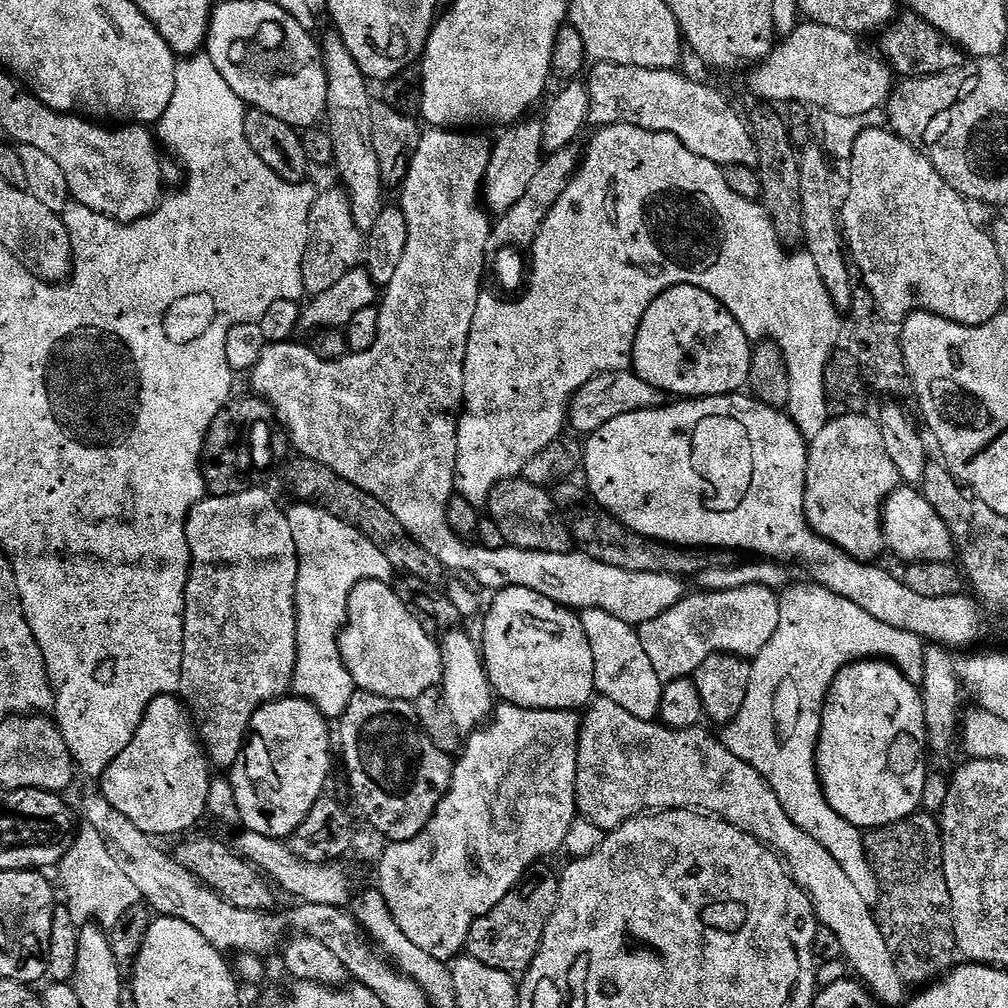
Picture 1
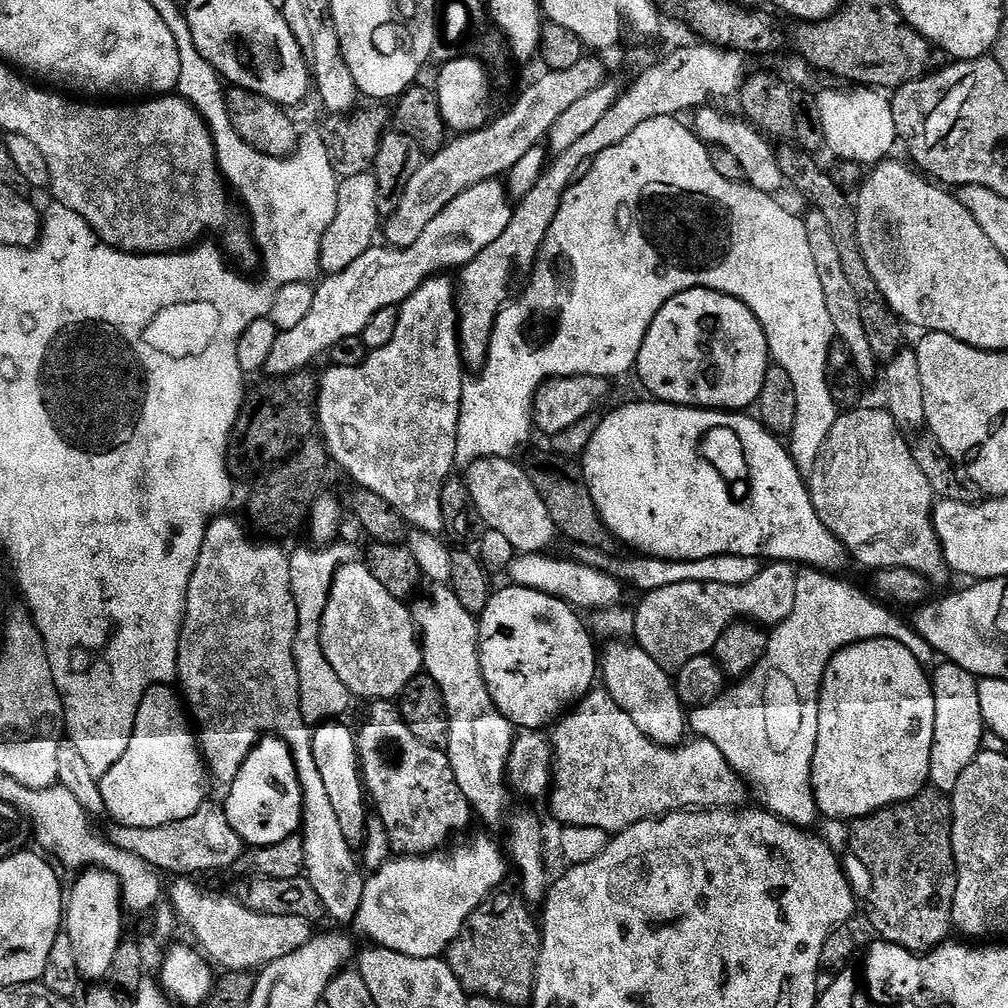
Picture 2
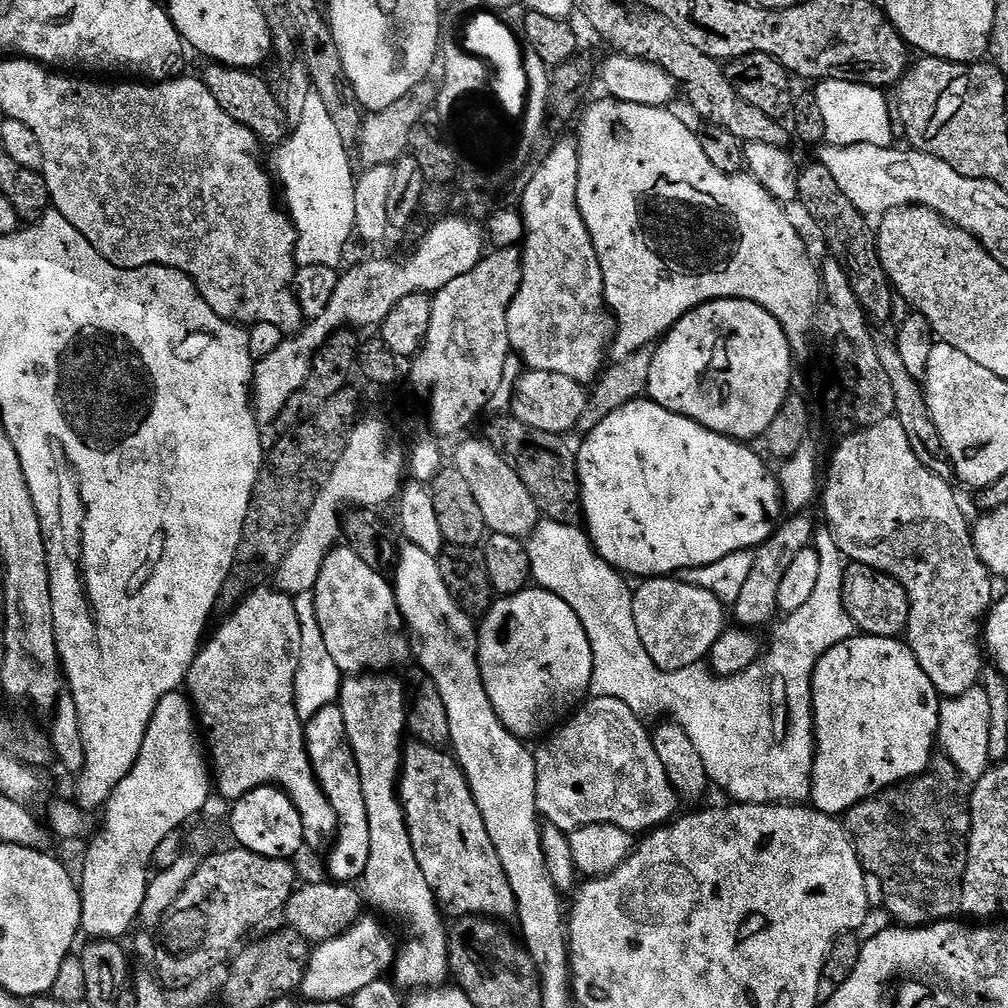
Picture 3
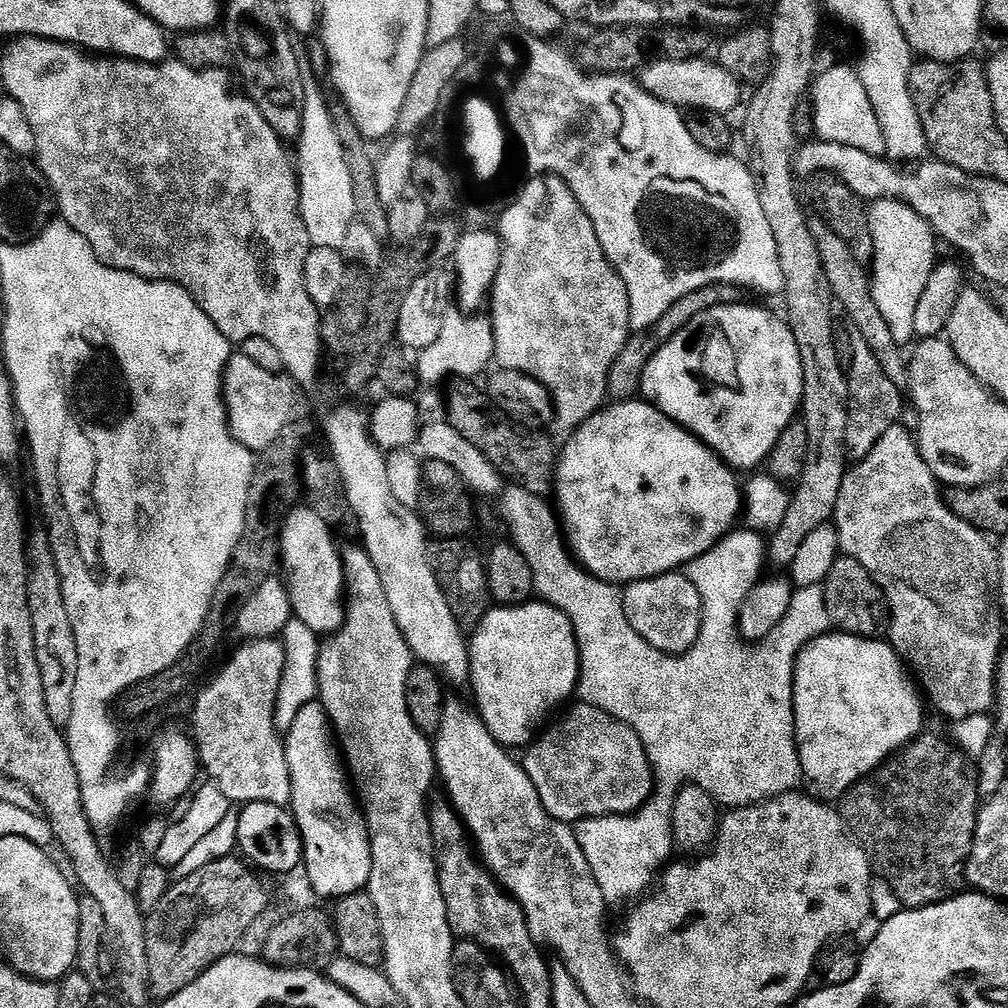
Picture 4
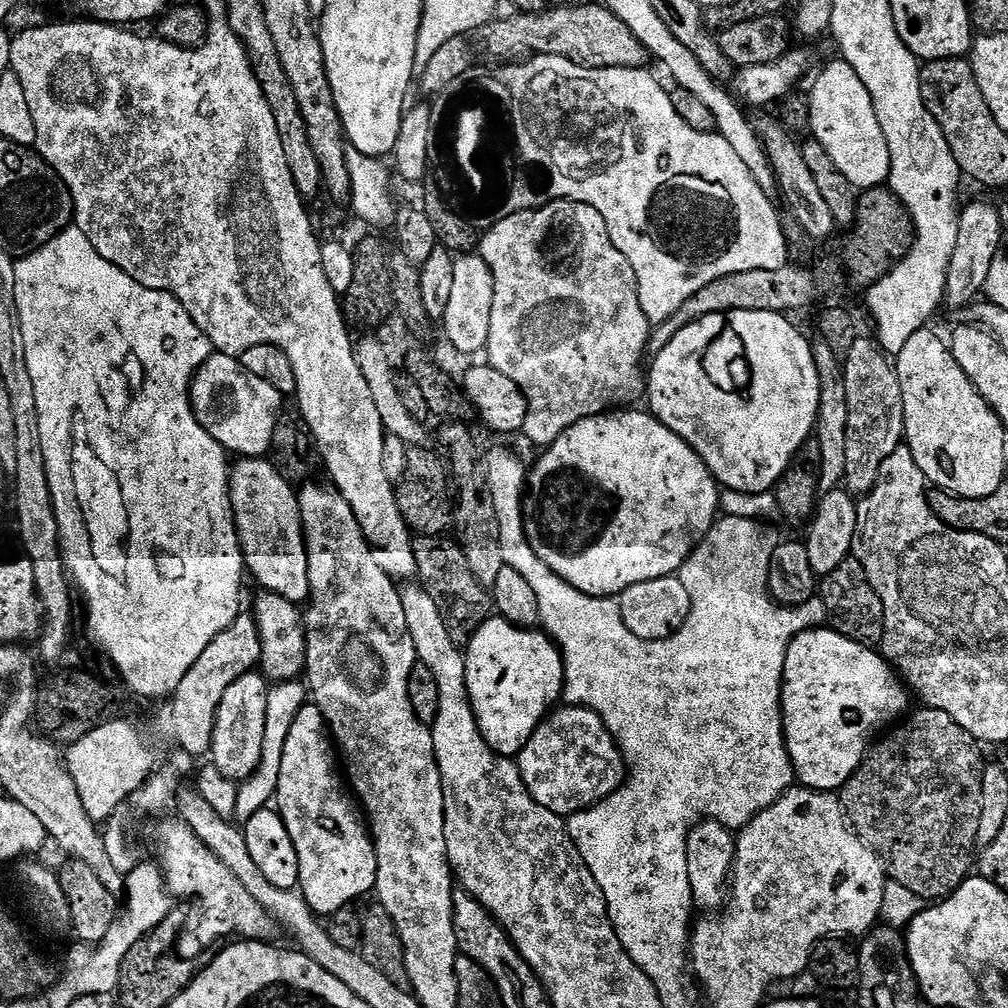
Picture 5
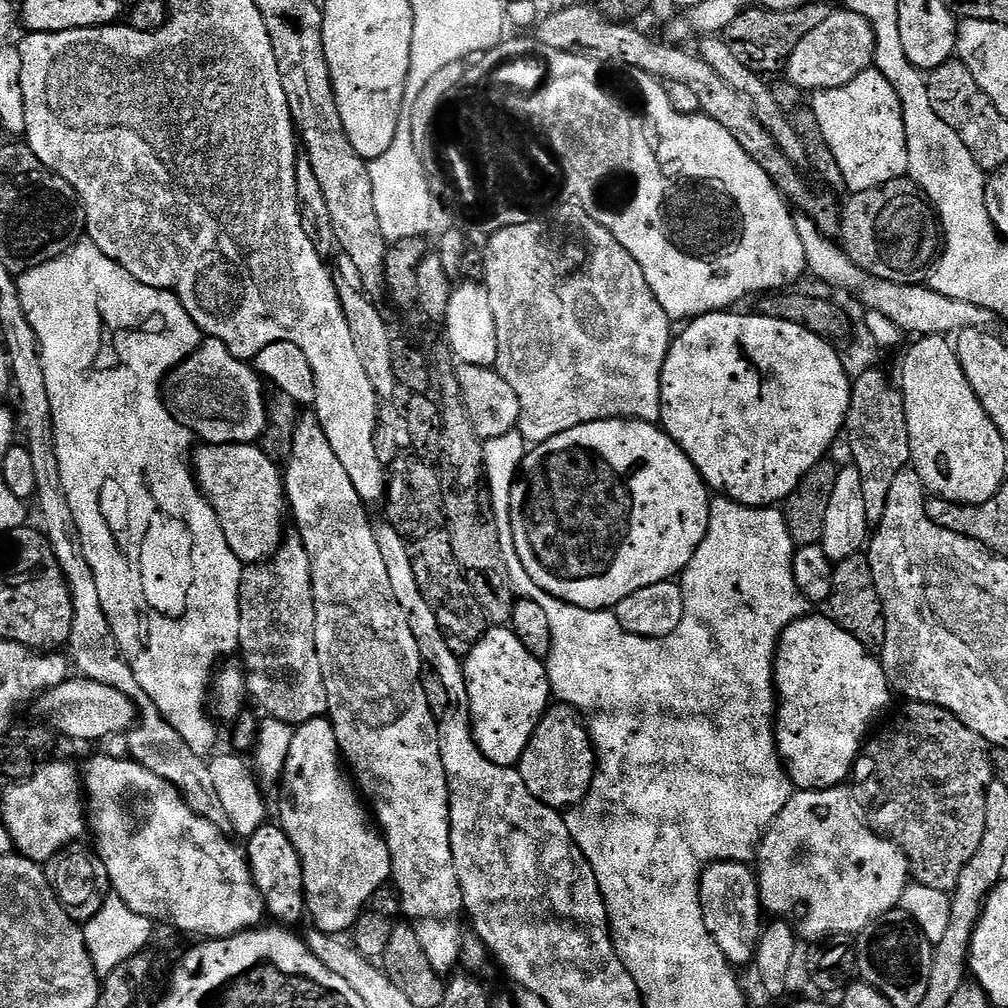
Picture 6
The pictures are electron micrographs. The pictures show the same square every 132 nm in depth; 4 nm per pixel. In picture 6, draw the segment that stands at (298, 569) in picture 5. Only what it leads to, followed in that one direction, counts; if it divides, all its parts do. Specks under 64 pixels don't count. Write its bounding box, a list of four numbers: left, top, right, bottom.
[190,444,286,565]

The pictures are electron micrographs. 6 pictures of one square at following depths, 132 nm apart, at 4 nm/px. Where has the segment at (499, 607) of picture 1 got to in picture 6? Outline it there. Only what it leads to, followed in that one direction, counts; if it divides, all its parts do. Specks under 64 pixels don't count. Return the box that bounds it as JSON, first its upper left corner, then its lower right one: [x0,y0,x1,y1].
[463,626,554,767]

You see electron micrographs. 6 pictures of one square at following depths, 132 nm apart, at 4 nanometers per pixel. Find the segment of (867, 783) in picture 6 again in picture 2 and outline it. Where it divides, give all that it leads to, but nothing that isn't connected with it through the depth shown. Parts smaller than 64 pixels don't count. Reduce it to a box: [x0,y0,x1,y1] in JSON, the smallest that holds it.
[848,790,958,954]

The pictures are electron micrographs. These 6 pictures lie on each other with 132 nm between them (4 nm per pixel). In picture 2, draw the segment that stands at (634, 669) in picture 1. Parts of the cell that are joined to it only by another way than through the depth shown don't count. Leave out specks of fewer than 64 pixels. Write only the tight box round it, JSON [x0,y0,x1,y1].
[602,638,690,748]

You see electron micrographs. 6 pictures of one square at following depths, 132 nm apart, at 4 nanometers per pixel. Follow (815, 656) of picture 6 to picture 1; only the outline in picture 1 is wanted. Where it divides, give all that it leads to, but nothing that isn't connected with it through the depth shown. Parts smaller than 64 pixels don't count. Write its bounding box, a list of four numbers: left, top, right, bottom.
[816,659,930,830]

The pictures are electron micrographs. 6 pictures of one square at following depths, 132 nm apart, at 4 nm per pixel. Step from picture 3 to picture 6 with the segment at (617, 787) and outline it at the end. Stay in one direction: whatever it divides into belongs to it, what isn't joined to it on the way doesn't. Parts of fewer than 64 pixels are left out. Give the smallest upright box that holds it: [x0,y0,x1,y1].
[518,703,596,810]

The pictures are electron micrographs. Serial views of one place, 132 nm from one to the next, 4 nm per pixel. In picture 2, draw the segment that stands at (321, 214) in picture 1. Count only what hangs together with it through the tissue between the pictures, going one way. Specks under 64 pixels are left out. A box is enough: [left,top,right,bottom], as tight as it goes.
[320,172,382,274]

